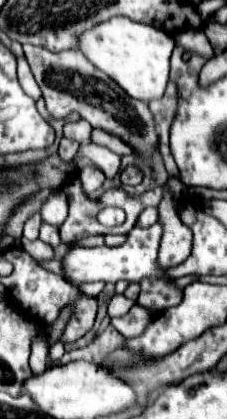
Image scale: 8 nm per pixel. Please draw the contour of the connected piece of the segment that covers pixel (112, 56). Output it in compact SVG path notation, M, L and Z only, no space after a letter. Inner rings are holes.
M115 17L99 23L99 27L85 31L83 39L79 39L81 53L95 63L95 67L105 71L129 97L145 103L163 97L169 83L169 57L173 47L173 35L127 17Z

